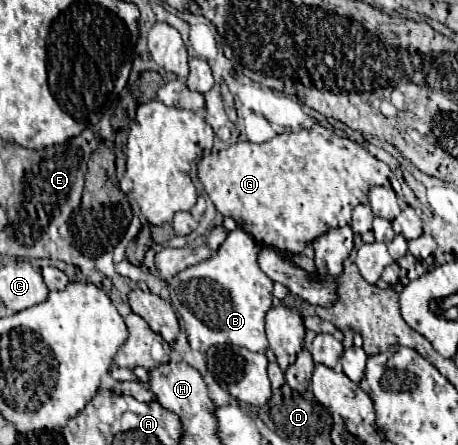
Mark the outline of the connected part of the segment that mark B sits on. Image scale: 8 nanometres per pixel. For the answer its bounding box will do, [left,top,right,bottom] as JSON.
[168,229,272,353]

